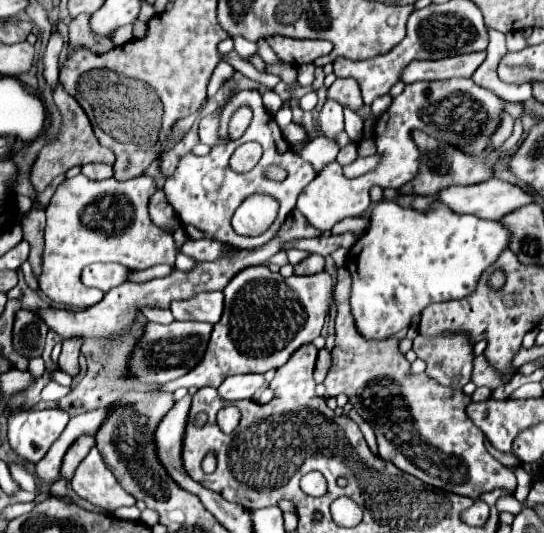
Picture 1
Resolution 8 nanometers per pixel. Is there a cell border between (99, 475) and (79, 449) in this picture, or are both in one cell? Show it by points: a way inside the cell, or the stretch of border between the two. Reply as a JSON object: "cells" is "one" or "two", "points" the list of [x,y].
{"cells":"two","points":[[69,481],[72,479],[80,462],[82,462],[93,447],[96,447]]}

